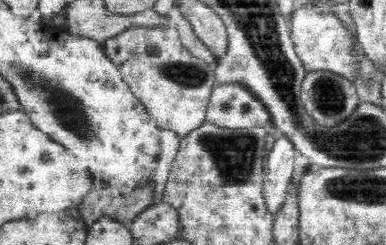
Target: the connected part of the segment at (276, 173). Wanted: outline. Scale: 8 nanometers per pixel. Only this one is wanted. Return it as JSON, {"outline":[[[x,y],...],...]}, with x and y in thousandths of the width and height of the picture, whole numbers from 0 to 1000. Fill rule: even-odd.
{"outline":[[[725,551],[689,620],[681,800],[687,845],[710,878],[725,865],[751,767],[762,706],[762,633],[764,600],[738,551]]]}

